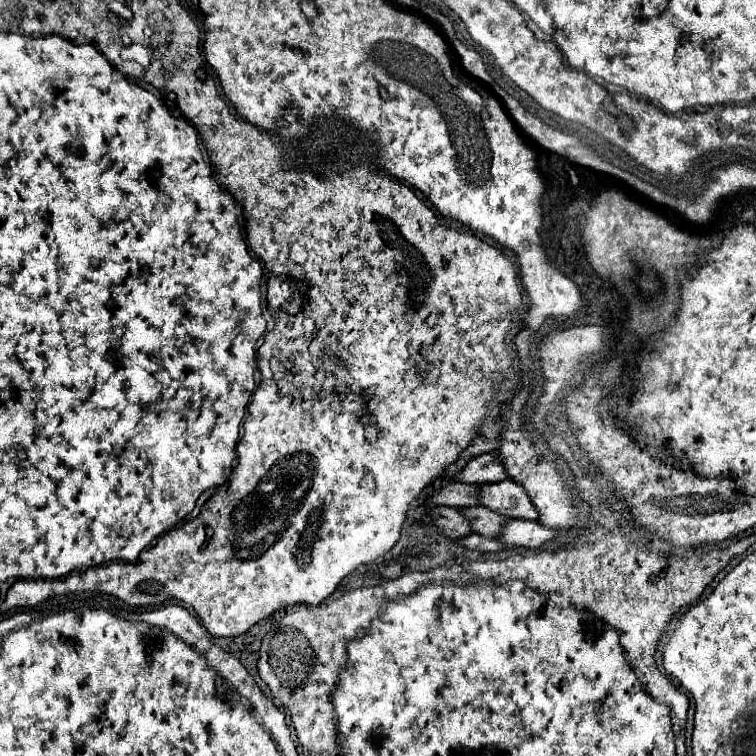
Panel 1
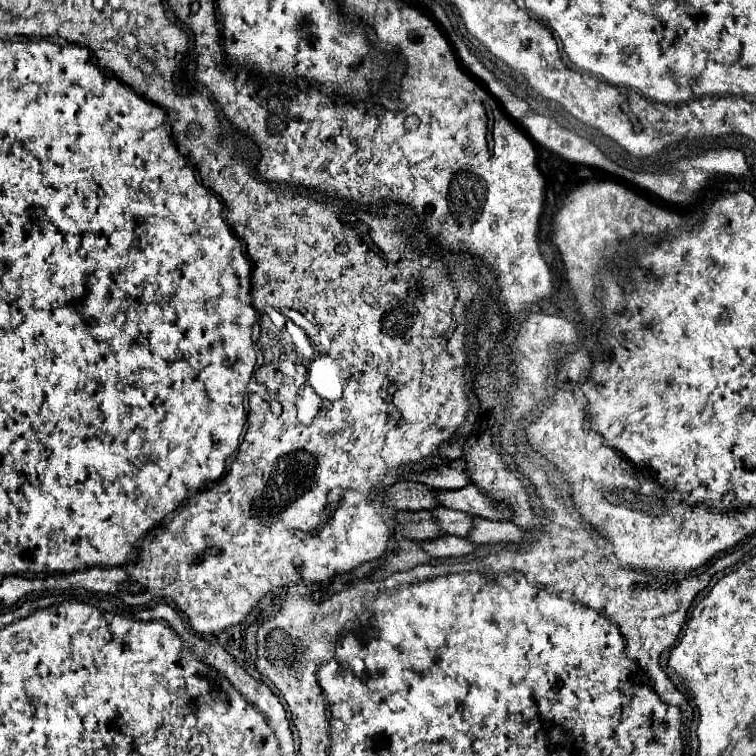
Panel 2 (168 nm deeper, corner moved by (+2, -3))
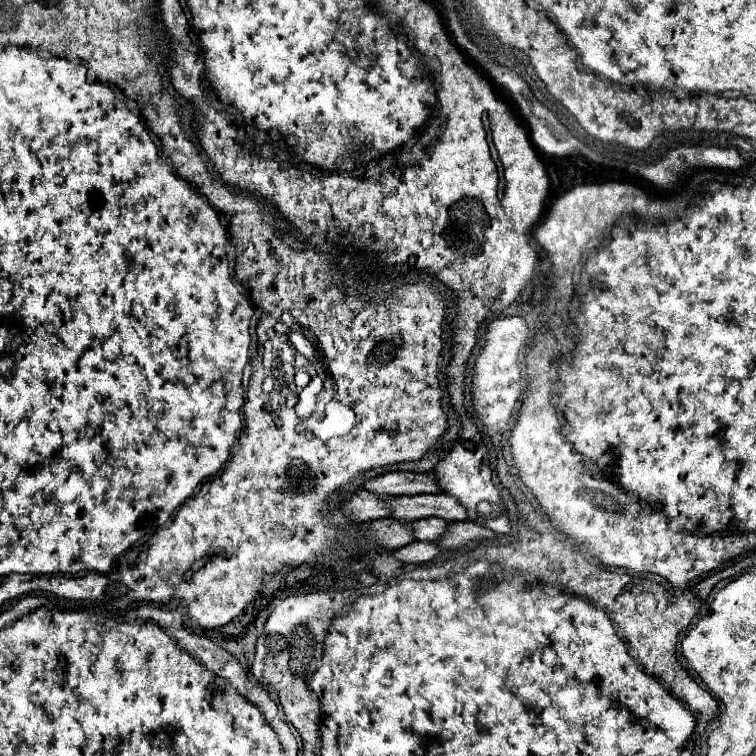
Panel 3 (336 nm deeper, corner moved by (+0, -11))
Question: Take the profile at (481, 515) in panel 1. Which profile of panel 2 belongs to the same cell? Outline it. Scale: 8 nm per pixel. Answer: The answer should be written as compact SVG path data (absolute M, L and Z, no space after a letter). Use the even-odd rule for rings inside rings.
M439 506L439 508L433 508L433 516L445 534L467 538L471 528L473 528L473 516L467 512L459 512L459 510Z

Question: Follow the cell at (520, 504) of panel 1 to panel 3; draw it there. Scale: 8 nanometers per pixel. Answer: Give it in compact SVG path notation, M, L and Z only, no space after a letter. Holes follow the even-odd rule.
M417 494L417 496L389 496L389 508L393 508L395 520L421 520L421 518L443 518L447 522L467 520L467 512L455 498L445 494Z

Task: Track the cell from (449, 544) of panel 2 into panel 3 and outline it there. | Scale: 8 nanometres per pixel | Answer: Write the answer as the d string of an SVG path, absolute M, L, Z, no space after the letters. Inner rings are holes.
M413 542L407 544L405 548L397 548L393 552L393 558L405 562L405 564L423 564L423 562L431 562L433 558L439 556L439 548L433 542Z

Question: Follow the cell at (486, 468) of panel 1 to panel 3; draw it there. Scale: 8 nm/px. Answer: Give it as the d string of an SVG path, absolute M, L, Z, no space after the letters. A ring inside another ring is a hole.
M387 472L363 482L363 488L377 492L379 496L403 496L403 494L437 494L441 492L433 474L415 472Z

